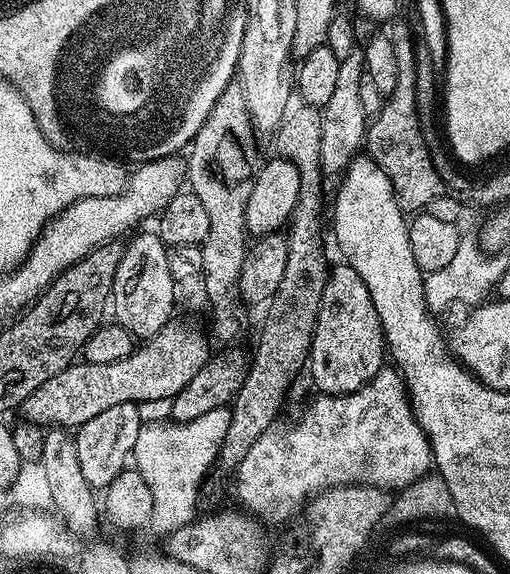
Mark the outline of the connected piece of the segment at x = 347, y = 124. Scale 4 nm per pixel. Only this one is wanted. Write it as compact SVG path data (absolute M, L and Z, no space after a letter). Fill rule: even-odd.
M355 48L347 58L341 60L339 77L336 78L335 93L321 109L322 144L320 164L323 177L339 181L354 157L361 151L368 131L368 118L360 99L360 82L365 77L365 51Z

